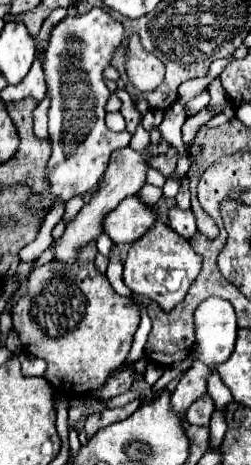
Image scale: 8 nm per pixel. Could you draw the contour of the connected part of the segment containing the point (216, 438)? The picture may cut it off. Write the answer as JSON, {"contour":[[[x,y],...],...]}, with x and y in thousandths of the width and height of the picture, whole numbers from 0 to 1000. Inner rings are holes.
{"contour":[[[849,890],[833,925],[841,925],[841,951],[833,951],[833,959],[841,963],[873,963],[880,951],[888,951],[888,933],[896,933],[896,895],[888,890]]]}

